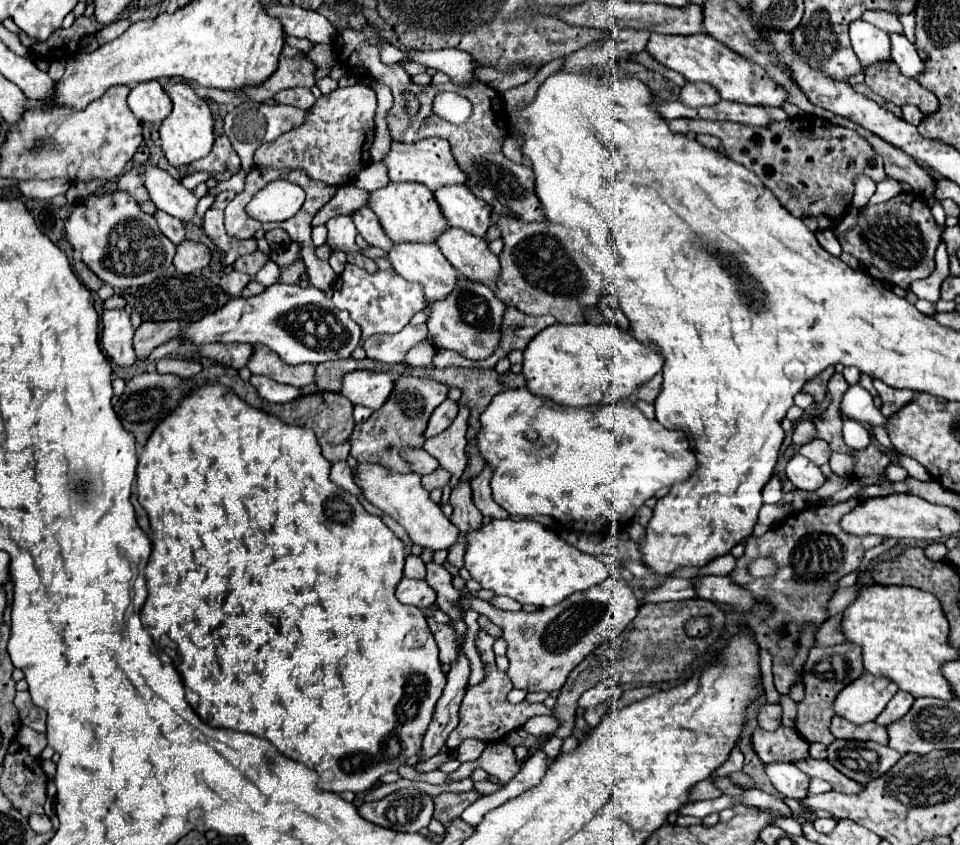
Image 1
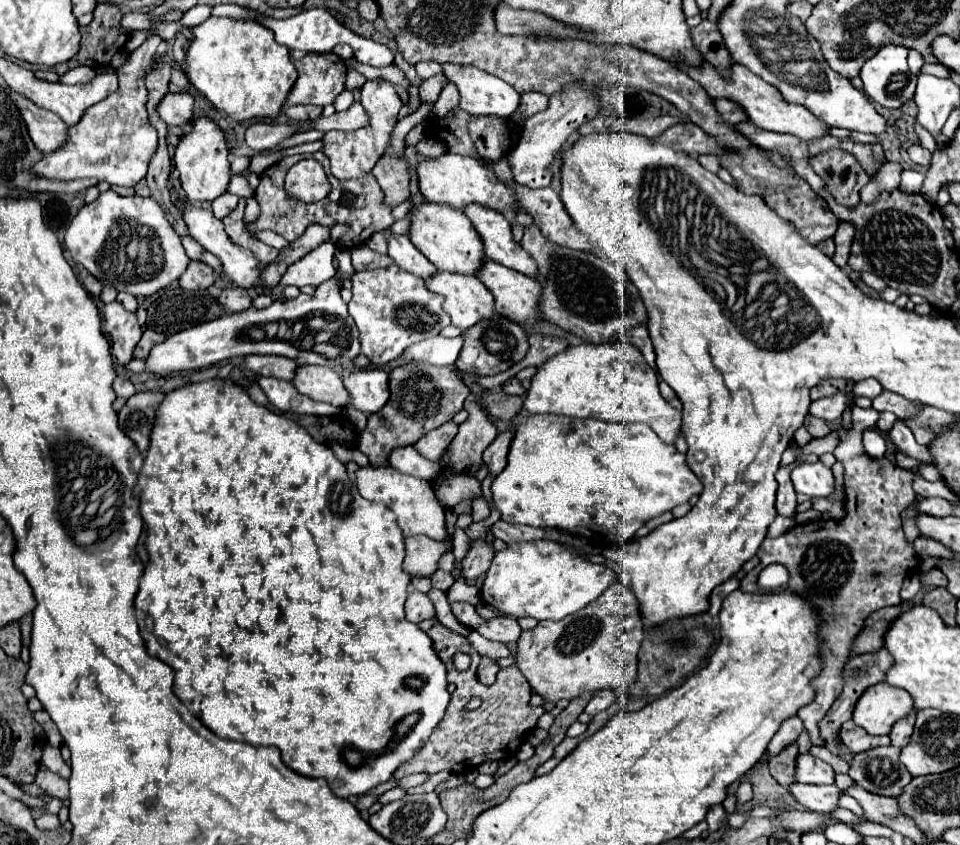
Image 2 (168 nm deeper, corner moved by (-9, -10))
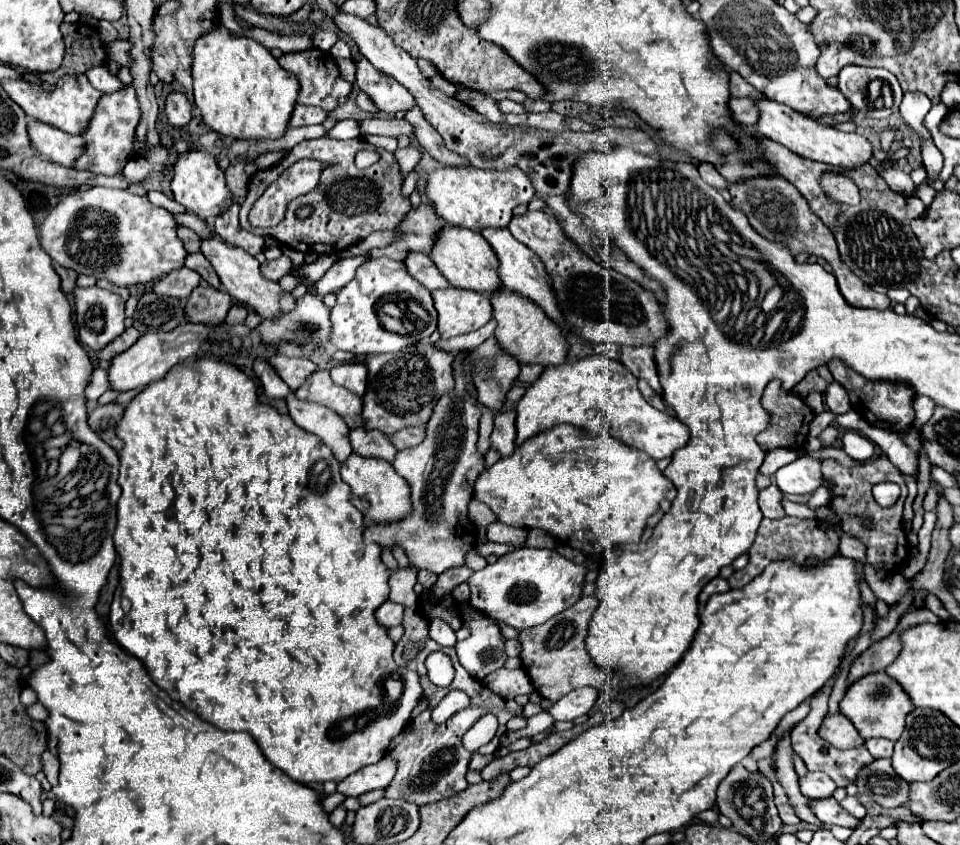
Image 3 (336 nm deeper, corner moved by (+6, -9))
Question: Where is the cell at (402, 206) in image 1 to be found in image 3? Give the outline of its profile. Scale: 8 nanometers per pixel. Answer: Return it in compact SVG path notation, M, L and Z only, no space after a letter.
M446 224L440 232L436 232L428 256L436 264L440 274L456 288L466 288L476 292L494 292L496 288L500 288L500 280L496 278L496 258L492 254L492 248L484 242L484 238L480 238L478 232Z

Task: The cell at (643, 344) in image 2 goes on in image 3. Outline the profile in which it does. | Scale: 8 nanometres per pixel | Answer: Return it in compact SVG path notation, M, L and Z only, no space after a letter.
M624 346L624 348L620 348L620 362L636 378L646 380L658 394L662 394L658 374L656 374L656 364L652 360L652 346L634 346L634 348Z

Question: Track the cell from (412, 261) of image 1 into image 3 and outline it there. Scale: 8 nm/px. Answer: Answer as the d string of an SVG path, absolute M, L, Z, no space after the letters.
M442 288L432 292L438 310L438 330L442 338L452 338L478 330L492 318L492 304L486 294L464 288Z

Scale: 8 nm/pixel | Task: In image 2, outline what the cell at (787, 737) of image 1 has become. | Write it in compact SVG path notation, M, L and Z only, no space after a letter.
M811 755L797 757L795 777L799 783L811 783L811 785L833 785L835 783L835 771L831 769L831 765Z

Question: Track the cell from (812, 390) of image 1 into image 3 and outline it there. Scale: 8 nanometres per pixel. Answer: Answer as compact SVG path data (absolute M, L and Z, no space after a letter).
M824 366L824 368L820 368L820 370L812 370L812 372L808 372L806 374L806 378L794 388L794 394L798 394L800 398L806 398L810 392L820 392L820 394L824 394L826 392L826 388L830 386L834 382L834 378L832 378L832 374L830 374L830 370Z

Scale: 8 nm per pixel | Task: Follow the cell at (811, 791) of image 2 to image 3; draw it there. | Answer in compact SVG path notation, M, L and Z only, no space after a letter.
M828 796L828 798L808 798L808 808L814 812L814 816L824 822L824 826L848 826L848 828L856 828L858 820L854 816L850 816L838 802L836 798Z

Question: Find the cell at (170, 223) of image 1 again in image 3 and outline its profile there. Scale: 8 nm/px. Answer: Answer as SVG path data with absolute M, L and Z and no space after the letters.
M196 252L196 254L188 254L186 256L186 262L184 262L188 268L192 268L192 270L196 270L210 286L214 286L214 288L218 288L220 286L220 280L218 280L218 276L216 276L216 272L212 270L212 266L210 266L210 262L200 254L200 252Z

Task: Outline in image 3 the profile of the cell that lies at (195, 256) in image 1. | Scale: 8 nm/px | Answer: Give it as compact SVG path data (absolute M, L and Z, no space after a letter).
M182 266L178 270L172 270L164 278L160 278L154 284L154 292L160 296L176 296L176 298L186 298L190 292L200 284L200 274L192 272L190 268Z

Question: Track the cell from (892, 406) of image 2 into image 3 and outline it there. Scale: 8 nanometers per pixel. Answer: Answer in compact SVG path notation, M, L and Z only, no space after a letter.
M916 396L914 398L914 412L916 412L914 428L916 430L932 416L932 410L934 410L934 402L930 398L924 398L924 396Z

